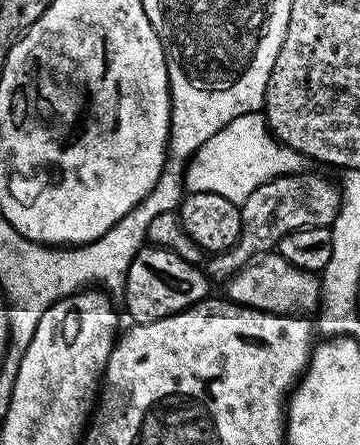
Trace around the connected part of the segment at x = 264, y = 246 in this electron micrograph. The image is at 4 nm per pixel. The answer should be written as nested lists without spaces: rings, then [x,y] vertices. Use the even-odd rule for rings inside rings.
[[[305,170],[296,172],[293,176],[274,178],[262,186],[258,186],[258,190],[254,190],[254,194],[250,194],[250,198],[246,198],[246,202],[240,205],[242,234],[238,238],[238,242],[234,242],[234,246],[230,246],[230,250],[213,252],[207,257],[206,275],[209,281],[227,282],[234,274],[241,272],[251,260],[255,260],[258,256],[269,255],[279,245],[280,239],[294,230],[299,228],[327,228],[332,225],[340,209],[341,185],[339,183],[331,184],[326,177],[319,176],[318,173],[312,171]]]

